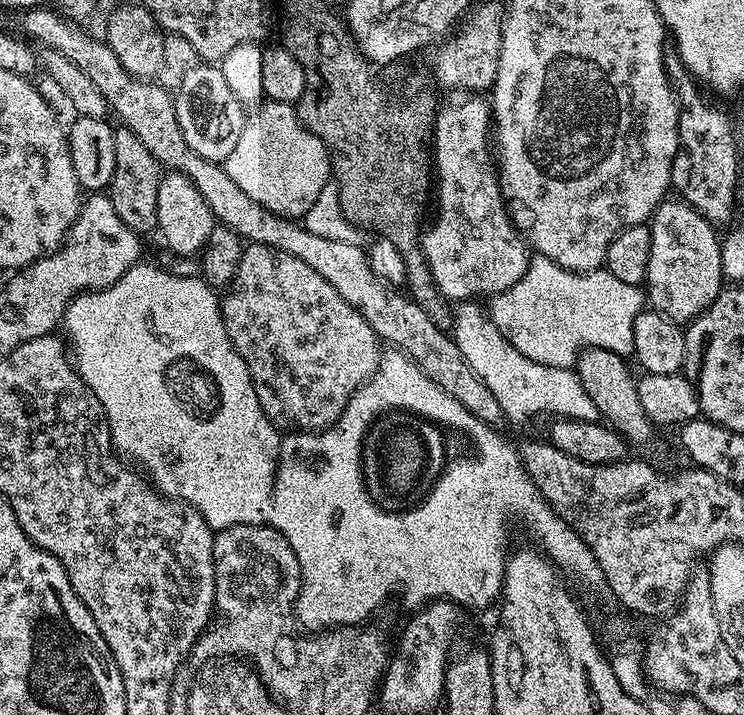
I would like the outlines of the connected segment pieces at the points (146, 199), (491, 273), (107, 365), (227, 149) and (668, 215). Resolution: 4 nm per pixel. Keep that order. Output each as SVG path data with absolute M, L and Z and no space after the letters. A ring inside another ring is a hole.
M120 126L114 131L114 178L109 182L106 195L114 206L114 214L130 230L141 234L153 231L158 222L158 186L162 167L154 154L129 128Z
M467 90L457 91L444 105L437 111L434 116L432 125L432 136L430 139L430 151L434 161L434 204L436 200L436 221L432 225L423 229L420 237L420 248L424 252L424 260L428 263L428 269L432 275L432 281L436 283L436 289L448 299L449 302L463 302L465 300L479 301L480 296L491 298L501 296L502 293L510 290L523 278L528 269L530 259L530 245L520 231L512 225L512 218L508 214L508 205L504 203L504 196L500 193L500 178L498 175L497 165L494 163L494 152L488 149L488 140L490 144L490 104L483 95L473 94Z
M141 262L130 270L126 270L126 274L122 274L122 278L118 278L118 282L114 282L110 287L98 288L95 292L84 292L81 296L75 296L68 303L68 309L64 311L62 317L62 328L68 331L67 339L70 341L70 352L74 357L76 371L86 382L86 386L90 386L90 390L94 390L98 402L104 404L112 444L116 451L127 457L129 461L137 460L137 462L132 462L143 469L147 479L164 495L173 498L176 497L176 488L188 488L188 484L180 484L180 480L176 480L176 476L172 476L172 468L188 468L188 464L176 464L176 456L180 456L180 444L188 444L188 440L192 440L192 420L188 420L188 416L184 416L184 412L180 412L180 408L176 408L176 404L172 404L172 396L168 396L168 392L164 392L164 384L160 384L160 372L164 372L164 364L168 364L168 360L172 360L172 356L196 356L196 360L200 360L200 364L212 368L212 372L216 376L216 380L220 380L220 384L232 384L232 388L236 388L236 348L230 342L230 334L226 334L226 326L220 313L221 303L221 297L199 275L179 276L176 272L167 272L164 268L155 268L152 264Z
M198 62L175 88L174 97L178 125L189 149L212 163L223 165L242 135L246 105L234 98L226 78L222 78L222 70L215 63Z
M666 198L661 202L652 215L650 227L647 303L674 321L691 322L710 307L725 287L721 237L716 236L717 229L698 209L679 198Z

